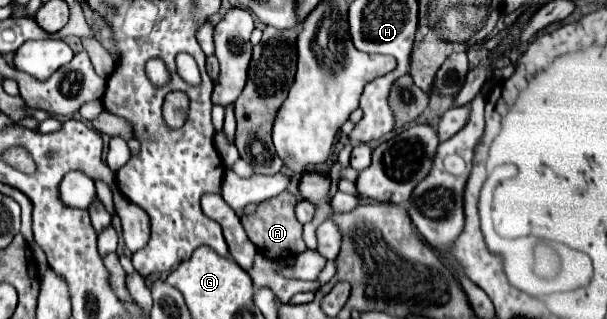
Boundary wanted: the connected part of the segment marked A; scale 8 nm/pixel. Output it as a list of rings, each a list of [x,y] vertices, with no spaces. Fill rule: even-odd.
[[[281,192],[279,196],[261,202],[257,208],[257,214],[241,216],[243,228],[245,228],[247,236],[251,238],[251,242],[259,248],[261,254],[265,254],[271,260],[287,260],[289,256],[297,256],[303,250],[307,250],[303,236],[301,236],[303,224],[299,224],[295,218],[295,210],[293,210],[295,204],[297,204],[297,198],[293,194]]]

